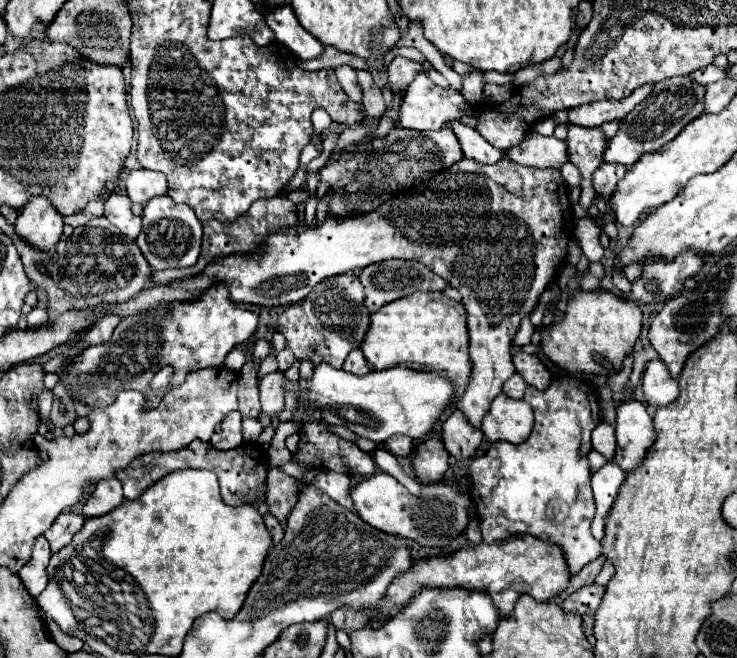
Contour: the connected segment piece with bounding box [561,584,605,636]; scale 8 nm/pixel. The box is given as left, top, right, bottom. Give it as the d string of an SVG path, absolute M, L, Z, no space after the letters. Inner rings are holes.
M589 584L579 588L577 592L573 592L563 604L561 608L567 614L579 614L583 618L583 632L587 636L593 634L593 622L595 622L595 612L603 600L605 588L599 584Z

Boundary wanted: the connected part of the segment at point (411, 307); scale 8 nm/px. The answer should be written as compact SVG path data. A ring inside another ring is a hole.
M415 292L393 300L371 316L371 328L361 344L361 350L375 370L411 366L415 370L445 372L459 388L453 398L455 404L455 400L465 392L471 376L467 310L461 302L451 300L443 292Z

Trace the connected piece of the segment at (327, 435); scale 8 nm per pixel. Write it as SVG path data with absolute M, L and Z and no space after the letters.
M307 422L307 424L301 424L299 432L301 432L299 452L293 456L293 460L305 462L305 464L311 464L311 466L321 466L325 470L345 472L345 474L359 474L359 476L375 474L373 458L367 452L359 450L359 446L355 442L349 442L349 440L345 440L341 436L331 434L329 428L327 428L327 422Z

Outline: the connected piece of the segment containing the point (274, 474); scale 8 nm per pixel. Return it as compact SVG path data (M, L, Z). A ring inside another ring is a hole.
M271 468L267 476L267 504L269 512L285 524L289 512L297 504L297 494L299 494L299 484L287 476L281 468Z

